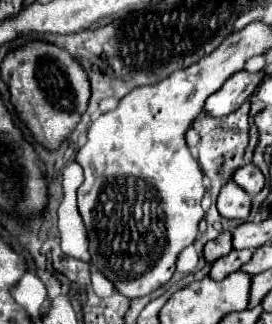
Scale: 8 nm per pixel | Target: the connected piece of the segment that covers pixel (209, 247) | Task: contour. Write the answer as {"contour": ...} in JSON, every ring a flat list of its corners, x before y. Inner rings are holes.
{"contour":[[222,232,216,240,210,240,204,246,204,260,212,264,220,256,226,256,230,250,232,250,232,232]]}

